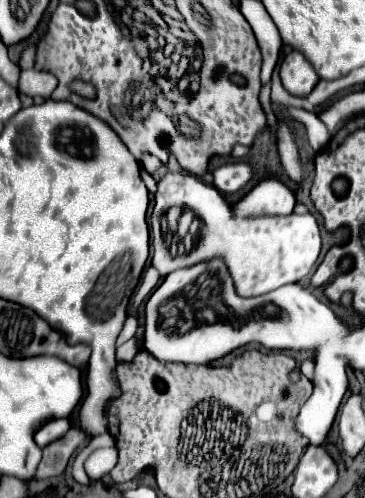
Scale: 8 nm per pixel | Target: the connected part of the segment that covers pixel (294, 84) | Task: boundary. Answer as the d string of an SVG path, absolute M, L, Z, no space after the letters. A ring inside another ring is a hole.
M296 50L286 54L280 66L280 78L282 78L284 88L296 96L310 94L318 82L318 74L314 72L312 64Z

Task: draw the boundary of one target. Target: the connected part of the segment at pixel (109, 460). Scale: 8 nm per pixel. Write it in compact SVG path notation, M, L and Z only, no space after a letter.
M98 448L98 450L94 450L88 456L86 464L84 464L88 478L92 482L100 480L104 474L108 474L116 466L116 460L118 460L118 450L116 448Z

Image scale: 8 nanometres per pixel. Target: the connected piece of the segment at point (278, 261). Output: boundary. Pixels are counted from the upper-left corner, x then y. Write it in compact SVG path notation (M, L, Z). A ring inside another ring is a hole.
M188 172L166 174L158 182L158 196L154 200L150 230L152 230L150 260L162 278L174 270L220 258L228 266L236 292L240 296L260 296L284 284L300 282L310 274L322 250L320 228L314 214L308 212L308 214L288 214L288 216L256 216L256 218L250 216L236 220L236 216L232 214L232 204L226 202L222 192L216 190L214 186L204 184L198 176ZM170 208L192 210L204 224L198 248L173 258L160 230L160 220Z

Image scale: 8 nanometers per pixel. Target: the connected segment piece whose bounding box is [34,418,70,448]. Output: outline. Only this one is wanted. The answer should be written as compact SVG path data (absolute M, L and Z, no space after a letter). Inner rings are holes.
M66 418L50 420L50 422L46 422L46 424L36 432L34 442L36 442L40 448L44 448L46 444L50 444L50 442L58 440L60 436L64 436L68 430L70 430L70 420L66 420Z

